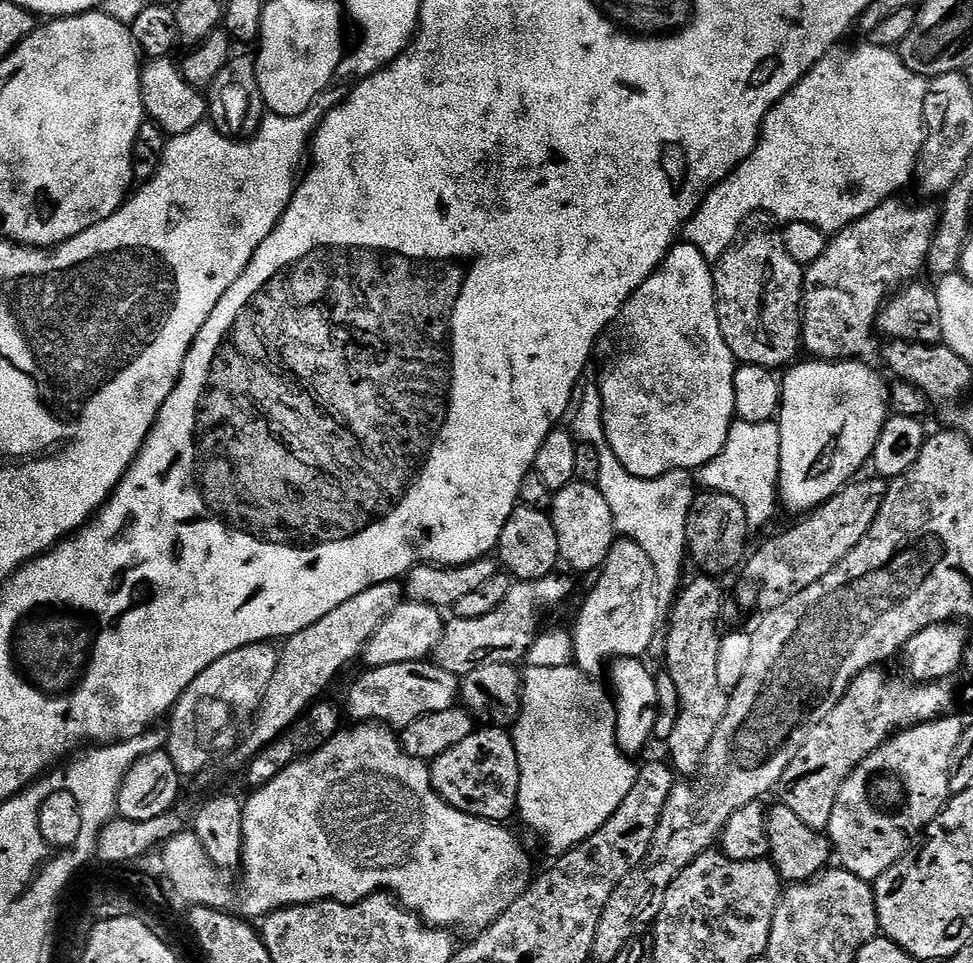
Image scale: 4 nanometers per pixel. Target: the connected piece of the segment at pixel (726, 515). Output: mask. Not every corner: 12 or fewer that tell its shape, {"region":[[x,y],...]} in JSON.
{"region":[[701,491],[687,555],[708,574],[739,569],[750,525],[729,494]]}

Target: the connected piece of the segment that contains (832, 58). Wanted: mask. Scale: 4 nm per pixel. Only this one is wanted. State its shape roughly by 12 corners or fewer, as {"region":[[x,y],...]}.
{"region":[[865,42],[766,114],[683,239],[841,232],[911,185],[928,80]]}

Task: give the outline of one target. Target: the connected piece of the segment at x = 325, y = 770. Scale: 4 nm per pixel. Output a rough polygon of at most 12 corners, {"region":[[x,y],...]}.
{"region":[[345,727],[244,805],[240,908],[386,892],[479,934],[528,889],[393,729]]}

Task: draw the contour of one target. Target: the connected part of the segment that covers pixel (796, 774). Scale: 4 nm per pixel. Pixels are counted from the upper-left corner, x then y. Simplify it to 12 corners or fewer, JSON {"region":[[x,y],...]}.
{"region":[[877,666],[806,734],[779,803],[827,829],[842,782],[898,730],[955,709],[951,683]]}

